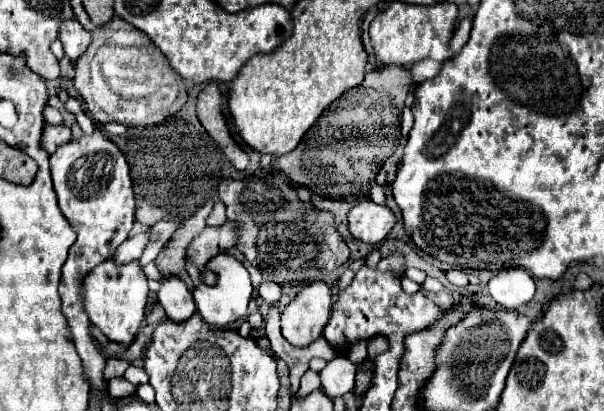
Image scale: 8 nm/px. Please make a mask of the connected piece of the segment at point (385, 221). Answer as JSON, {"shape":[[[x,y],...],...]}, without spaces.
{"shape":[[[361,201],[349,211],[347,221],[349,231],[355,239],[369,245],[379,245],[393,229],[395,215],[385,205],[377,205],[373,201]]]}

